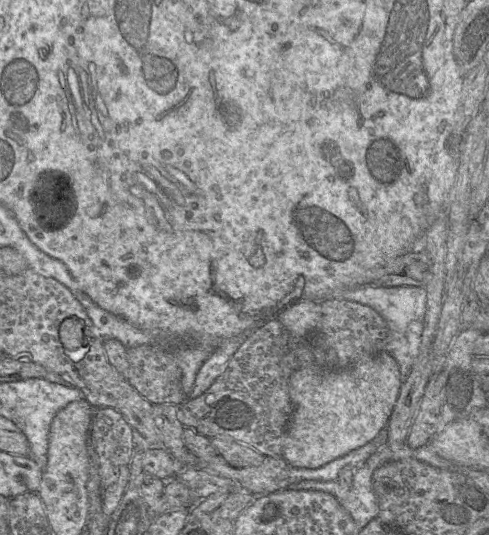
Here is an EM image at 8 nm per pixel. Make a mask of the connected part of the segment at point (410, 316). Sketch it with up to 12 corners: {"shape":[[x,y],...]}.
{"shape":[[365,285],[332,298],[368,305],[390,331],[403,379],[420,353],[426,289]]}

